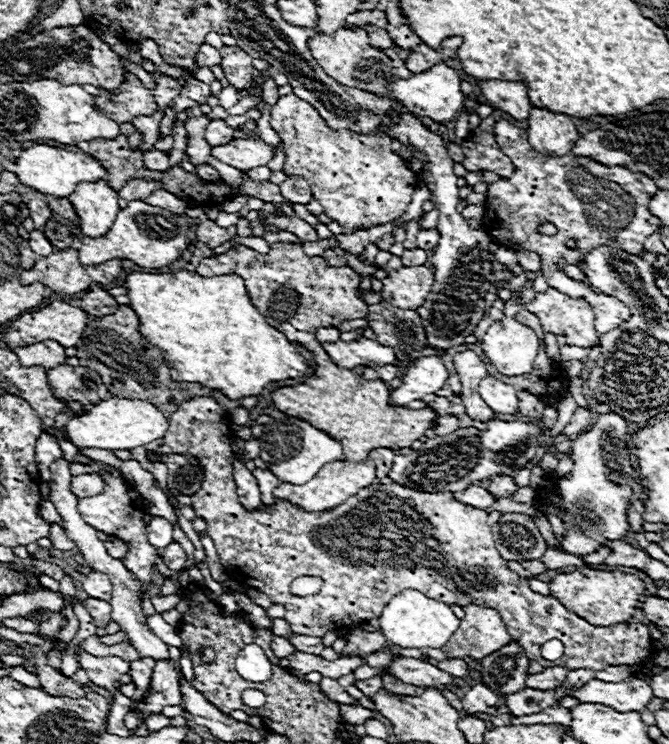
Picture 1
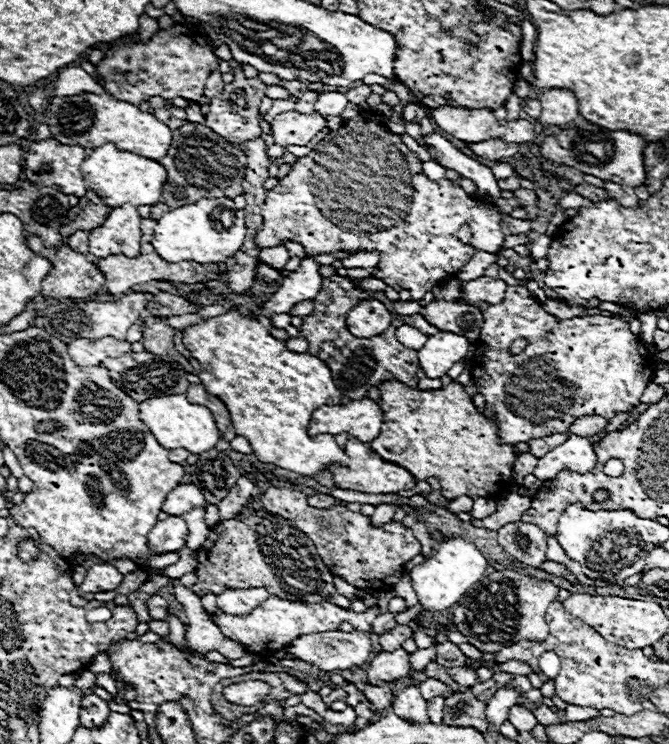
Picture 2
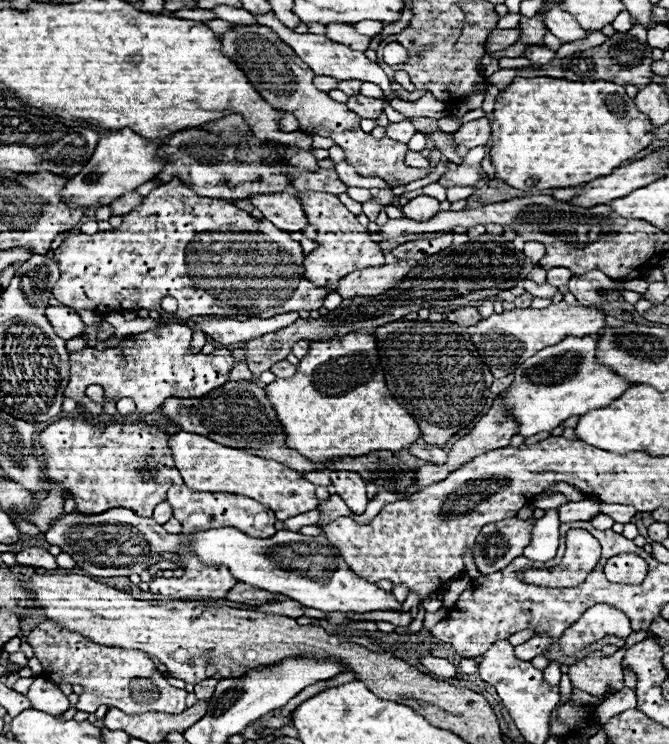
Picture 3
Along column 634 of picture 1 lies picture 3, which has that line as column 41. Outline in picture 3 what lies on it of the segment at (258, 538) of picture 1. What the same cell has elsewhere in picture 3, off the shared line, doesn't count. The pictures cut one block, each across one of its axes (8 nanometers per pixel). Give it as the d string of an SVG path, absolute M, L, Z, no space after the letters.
M46 620L40 626L36 626L28 634L28 644L34 648L34 656L40 660L44 666L44 676L52 680L54 684L82 684L84 692L80 694L78 704L74 706L80 712L94 714L98 706L110 706L118 708L128 714L140 714L140 712L168 712L168 714L180 714L186 708L186 690L174 688L168 680L166 674L156 668L156 664L150 660L148 654L142 650L126 650L126 648L112 648L112 646L100 646L88 638L84 638L78 632L64 630L60 624Z

